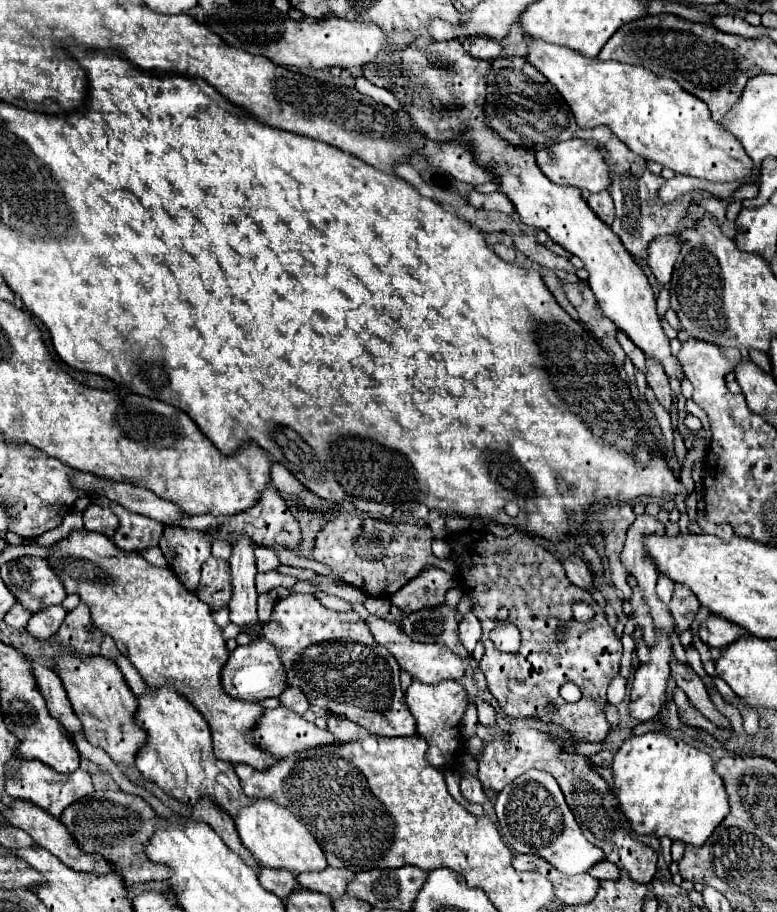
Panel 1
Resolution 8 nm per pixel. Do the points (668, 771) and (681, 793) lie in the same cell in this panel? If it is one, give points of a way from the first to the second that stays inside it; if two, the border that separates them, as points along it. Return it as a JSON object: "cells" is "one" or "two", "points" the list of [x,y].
{"cells":"one","points":[[673,784]]}

